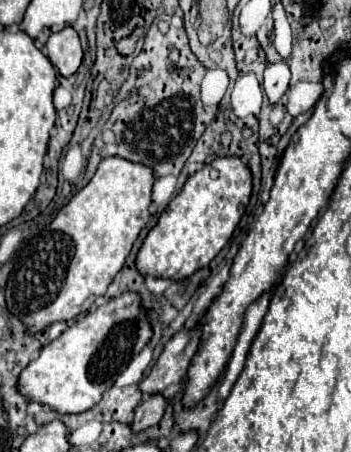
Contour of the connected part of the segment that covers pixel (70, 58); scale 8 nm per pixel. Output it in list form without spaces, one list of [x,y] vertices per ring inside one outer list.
[[[71,26],[51,34],[45,44],[45,50],[47,50],[47,58],[53,62],[53,66],[59,70],[61,76],[71,76],[81,66],[83,50],[77,32]]]

